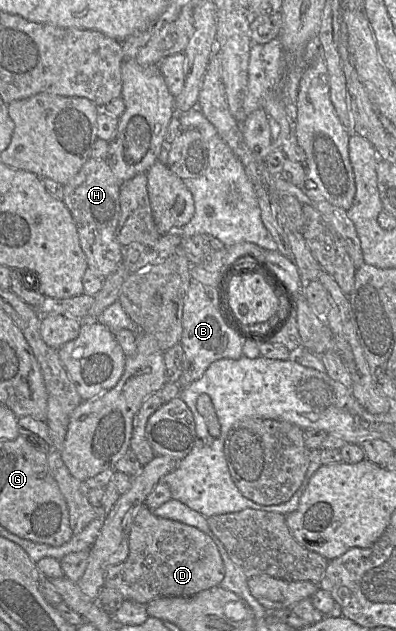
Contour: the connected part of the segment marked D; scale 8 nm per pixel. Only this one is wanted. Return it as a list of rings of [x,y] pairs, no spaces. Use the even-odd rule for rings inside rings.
[[[145,505],[134,517],[128,547],[127,558],[107,569],[104,585],[137,603],[163,596],[193,596],[219,586],[225,576],[223,559],[210,536],[194,526],[158,517]]]

